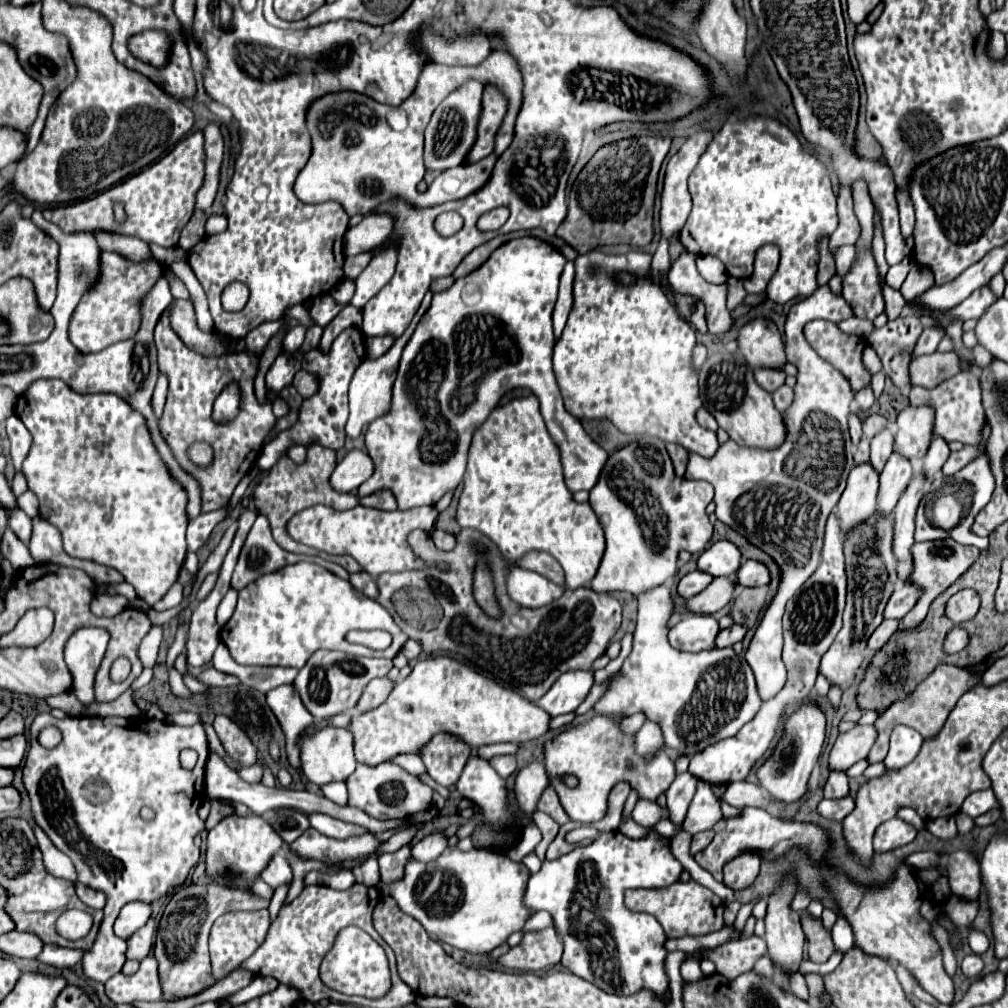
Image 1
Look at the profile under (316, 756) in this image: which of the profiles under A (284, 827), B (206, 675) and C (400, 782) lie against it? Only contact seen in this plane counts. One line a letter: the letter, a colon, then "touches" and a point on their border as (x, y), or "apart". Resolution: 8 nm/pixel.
A: apart
B: apart
C: touches (352, 772)

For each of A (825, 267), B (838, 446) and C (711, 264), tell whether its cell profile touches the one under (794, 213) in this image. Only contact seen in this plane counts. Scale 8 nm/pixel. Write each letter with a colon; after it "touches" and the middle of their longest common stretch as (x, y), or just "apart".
A: touches (818, 258)
B: touches (812, 293)
C: touches (718, 258)

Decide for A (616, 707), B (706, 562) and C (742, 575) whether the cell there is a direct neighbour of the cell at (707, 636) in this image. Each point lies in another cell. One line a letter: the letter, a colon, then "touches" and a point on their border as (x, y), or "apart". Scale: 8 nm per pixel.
A: touches (680, 649)
B: apart
C: apart

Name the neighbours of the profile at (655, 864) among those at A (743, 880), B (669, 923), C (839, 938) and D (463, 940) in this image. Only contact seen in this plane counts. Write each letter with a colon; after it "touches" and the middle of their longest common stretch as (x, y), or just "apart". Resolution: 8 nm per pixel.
A: apart
B: touches (648, 912)
C: apart
D: touches (525, 894)

